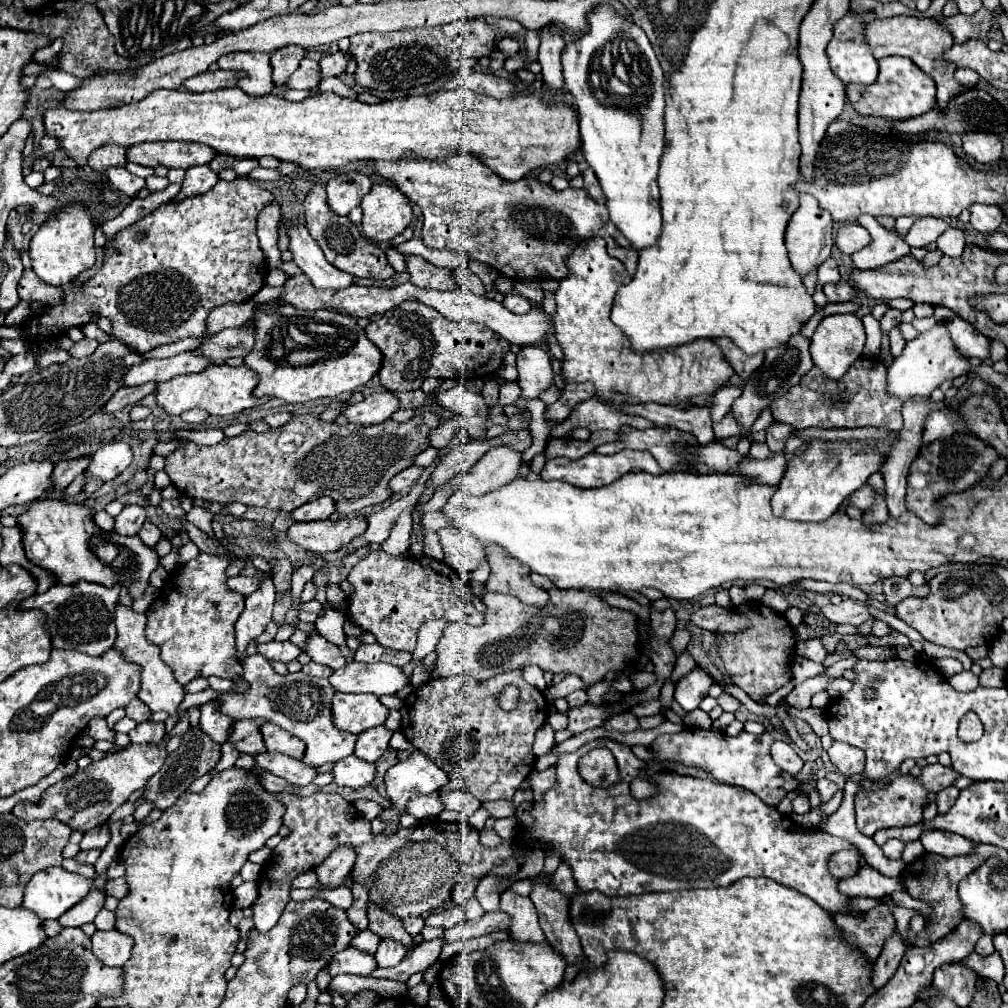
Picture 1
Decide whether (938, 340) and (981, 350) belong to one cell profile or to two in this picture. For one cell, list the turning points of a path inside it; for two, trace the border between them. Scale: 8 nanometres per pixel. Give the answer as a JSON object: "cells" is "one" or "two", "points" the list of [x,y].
{"cells":"two","points":[[943,323],[954,346],[969,359]]}

